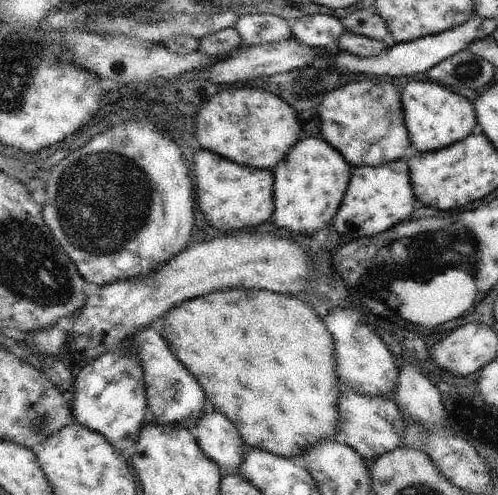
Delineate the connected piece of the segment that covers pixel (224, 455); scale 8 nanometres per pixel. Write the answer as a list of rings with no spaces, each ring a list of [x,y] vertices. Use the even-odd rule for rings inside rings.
[[[212,410],[210,414],[202,414],[193,428],[200,450],[219,468],[238,474],[247,447],[232,422],[224,414]]]

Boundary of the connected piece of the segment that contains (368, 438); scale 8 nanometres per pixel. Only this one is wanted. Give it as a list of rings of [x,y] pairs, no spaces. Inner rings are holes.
[[[343,388],[338,398],[338,432],[334,439],[350,446],[366,462],[380,458],[382,454],[403,447],[405,421],[396,402],[382,396],[365,396]]]

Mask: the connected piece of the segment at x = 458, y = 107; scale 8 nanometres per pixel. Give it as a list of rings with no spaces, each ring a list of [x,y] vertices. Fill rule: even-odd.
[[[405,82],[401,89],[404,126],[415,152],[433,152],[462,142],[473,134],[478,119],[475,108],[467,98],[432,82]]]

